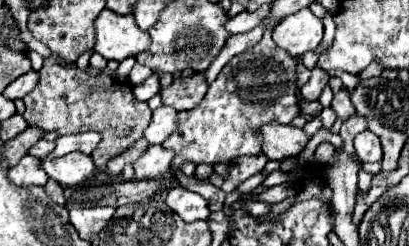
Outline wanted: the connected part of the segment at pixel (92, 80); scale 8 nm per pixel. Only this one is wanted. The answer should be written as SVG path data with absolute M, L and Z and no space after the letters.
M56 54L44 58L40 82L24 98L24 104L26 110L22 116L30 126L58 134L78 134L88 130L100 132L102 142L92 154L98 168L106 166L110 158L118 156L122 150L130 148L134 140L142 138L142 132L150 124L152 116L148 104L138 102L128 84L106 76L102 70L78 70L76 62L60 62Z

